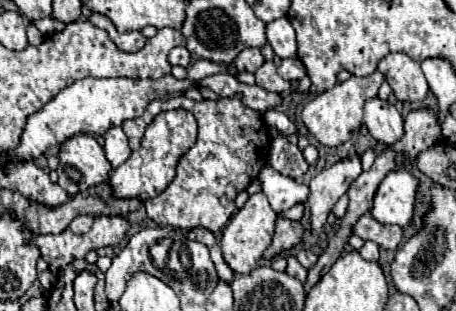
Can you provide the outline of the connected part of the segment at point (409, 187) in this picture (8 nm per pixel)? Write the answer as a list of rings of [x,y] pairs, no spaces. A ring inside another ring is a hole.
[[[390,172],[378,186],[370,214],[380,224],[406,226],[412,220],[418,182],[408,172]]]

